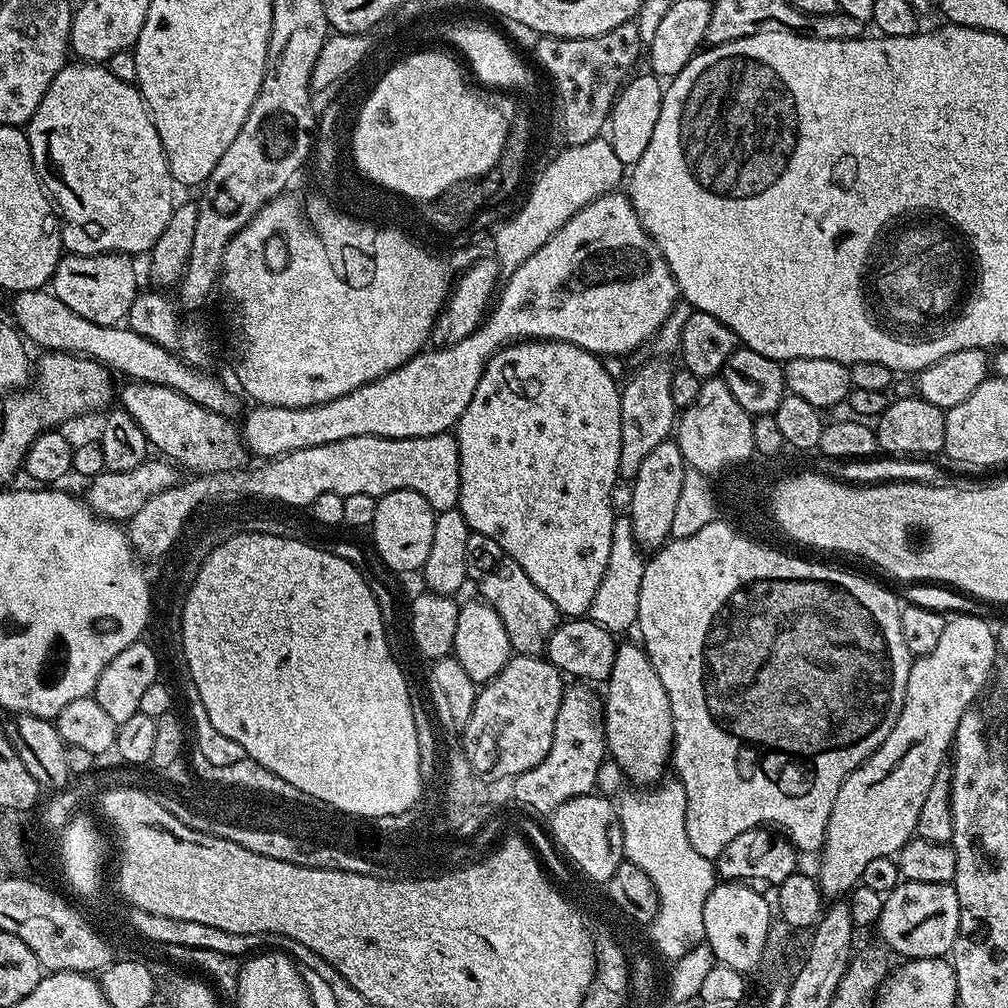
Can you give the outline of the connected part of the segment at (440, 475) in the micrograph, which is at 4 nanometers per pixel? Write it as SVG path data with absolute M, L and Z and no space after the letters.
M443 432L442 434L434 434L433 436L415 436L414 438L382 438L381 436L359 436L358 438L346 438L345 440L339 440L338 442L330 442L329 444L323 444L322 446L310 446L309 448L303 448L302 450L294 450L293 452L287 452L285 456L278 456L269 459L261 468L243 468L236 469L234 471L222 471L203 473L194 477L191 477L190 481L181 481L174 487L168 487L166 490L154 494L154 498L150 498L150 502L146 502L146 506L142 506L136 514L130 517L126 521L126 531L128 533L128 539L131 540L133 549L137 557L145 558L144 556L159 556L164 558L168 555L172 543L178 538L178 527L184 524L184 520L191 514L191 508L198 508L206 505L227 505L237 503L241 498L252 498L248 496L257 496L260 502L275 502L277 505L289 506L293 504L294 507L300 508L303 506L311 506L314 502L314 498L318 498L321 494L338 494L339 496L349 496L350 494L370 494L377 498L390 494L394 490L414 490L414 494L422 494L422 498L426 498L426 502L430 502L430 506L437 512L445 512L451 508L457 507L460 503L460 459L458 458L458 442L455 435Z

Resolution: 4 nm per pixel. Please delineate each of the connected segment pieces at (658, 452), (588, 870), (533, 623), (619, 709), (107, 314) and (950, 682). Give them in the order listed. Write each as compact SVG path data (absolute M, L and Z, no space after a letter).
M669 438L646 454L642 466L638 466L638 474L631 477L632 497L628 500L626 515L632 520L634 538L641 549L655 550L672 536L678 498L682 498L685 471L682 450L676 445L675 439Z
M596 795L570 798L562 802L562 806L555 808L550 813L552 820L550 836L555 847L569 861L572 859L589 876L589 881L607 882L614 874L614 870L618 870L618 866L625 863L624 839L617 805L613 801L611 804L604 796Z
M511 562L501 563L497 571L479 581L478 588L479 595L487 600L488 605L502 618L513 653L538 656L547 649L548 639L561 619L561 614L554 602L550 602L550 598L546 598L546 594L542 594L542 590L534 586L534 582L530 582L528 575L521 572L518 565Z
M621 643L616 650L614 670L610 670L606 681L608 697L602 700L604 710L604 739L609 757L616 759L616 764L633 780L636 786L652 786L661 779L660 775L670 764L672 755L672 715L670 714L670 698L666 694L666 686L662 686L662 678L658 678L658 670L650 662L648 653L639 643Z
M103 252L97 256L61 255L50 281L50 291L66 302L74 314L82 314L82 318L90 318L90 322L119 325L138 293L136 272L128 260L131 259L119 252Z
M951 615L944 621L940 641L934 645L934 650L913 659L910 678L906 678L906 698L890 734L886 734L883 742L844 779L842 790L838 790L838 798L834 798L834 810L830 810L824 846L818 856L818 879L825 897L847 897L860 884L862 870L866 870L871 860L883 856L895 857L916 836L918 814L922 814L922 806L930 794L930 786L934 786L934 778L938 778L949 759L958 722L962 722L962 714L969 712L975 705L972 703L983 690L991 670L993 673L997 660L998 649L993 625L988 625L980 616Z

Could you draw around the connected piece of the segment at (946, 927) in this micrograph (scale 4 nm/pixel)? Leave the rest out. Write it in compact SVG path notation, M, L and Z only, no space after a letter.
M904 880L884 897L882 914L876 920L874 932L880 935L879 943L897 957L938 960L951 953L954 938L958 938L959 925L960 903L952 884Z

